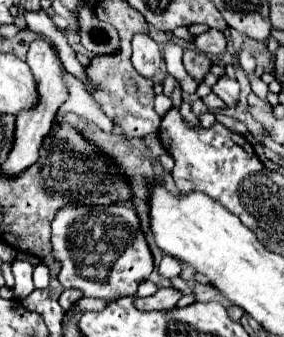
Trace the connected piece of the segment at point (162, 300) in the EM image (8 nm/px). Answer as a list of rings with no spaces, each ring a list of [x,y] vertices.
[[[159,288],[155,296],[149,296],[149,298],[135,298],[135,306],[141,308],[141,310],[169,310],[169,308],[175,308],[177,300],[181,298],[183,294],[175,288]]]

